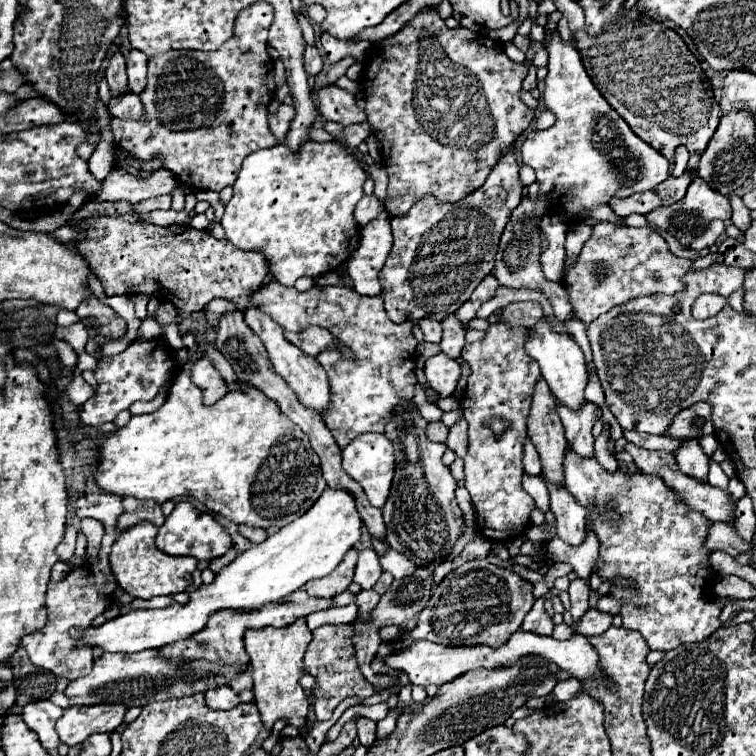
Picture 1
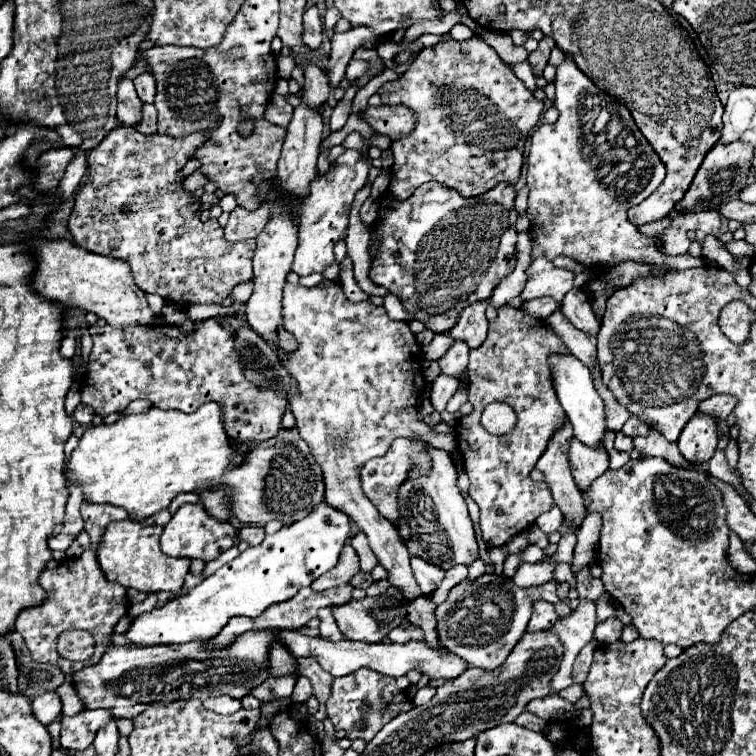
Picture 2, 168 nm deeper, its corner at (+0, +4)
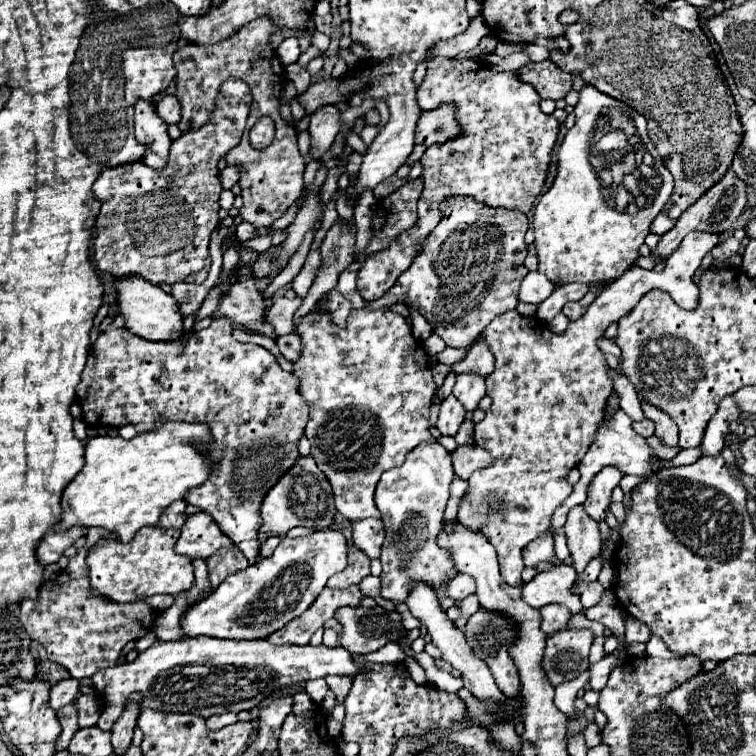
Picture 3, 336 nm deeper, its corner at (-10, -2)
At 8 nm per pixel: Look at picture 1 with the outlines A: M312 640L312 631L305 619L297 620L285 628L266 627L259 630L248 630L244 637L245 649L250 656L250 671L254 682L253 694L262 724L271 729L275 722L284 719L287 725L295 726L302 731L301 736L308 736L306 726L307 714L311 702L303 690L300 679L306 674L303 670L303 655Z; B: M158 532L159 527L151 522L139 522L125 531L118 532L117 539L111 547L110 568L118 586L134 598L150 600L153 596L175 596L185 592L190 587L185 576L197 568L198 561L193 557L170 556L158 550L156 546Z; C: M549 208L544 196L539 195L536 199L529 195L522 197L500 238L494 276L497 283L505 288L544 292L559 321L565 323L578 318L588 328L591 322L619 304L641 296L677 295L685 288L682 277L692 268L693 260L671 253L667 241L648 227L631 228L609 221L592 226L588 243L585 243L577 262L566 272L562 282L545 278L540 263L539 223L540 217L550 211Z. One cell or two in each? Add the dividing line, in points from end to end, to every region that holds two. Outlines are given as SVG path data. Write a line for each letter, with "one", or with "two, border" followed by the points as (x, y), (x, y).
A: one
B: one
C: two, border (562, 282), (561, 284), (568, 295), (569, 304), (576, 317)

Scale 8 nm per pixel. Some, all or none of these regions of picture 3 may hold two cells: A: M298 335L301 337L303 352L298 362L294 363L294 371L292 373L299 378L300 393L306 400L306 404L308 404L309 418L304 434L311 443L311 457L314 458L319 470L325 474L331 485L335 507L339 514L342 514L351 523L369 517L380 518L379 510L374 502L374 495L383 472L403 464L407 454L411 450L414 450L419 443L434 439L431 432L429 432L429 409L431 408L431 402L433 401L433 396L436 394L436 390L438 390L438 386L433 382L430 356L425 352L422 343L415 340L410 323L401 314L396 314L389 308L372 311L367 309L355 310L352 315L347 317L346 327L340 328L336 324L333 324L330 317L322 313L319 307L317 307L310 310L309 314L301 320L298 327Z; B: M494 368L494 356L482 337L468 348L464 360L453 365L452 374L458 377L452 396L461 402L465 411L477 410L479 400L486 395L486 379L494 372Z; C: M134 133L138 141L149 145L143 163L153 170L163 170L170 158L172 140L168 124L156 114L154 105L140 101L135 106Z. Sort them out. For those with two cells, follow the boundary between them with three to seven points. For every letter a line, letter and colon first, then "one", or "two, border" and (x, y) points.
A: one
B: two, border (458, 375), (474, 373), (485, 379)
C: one

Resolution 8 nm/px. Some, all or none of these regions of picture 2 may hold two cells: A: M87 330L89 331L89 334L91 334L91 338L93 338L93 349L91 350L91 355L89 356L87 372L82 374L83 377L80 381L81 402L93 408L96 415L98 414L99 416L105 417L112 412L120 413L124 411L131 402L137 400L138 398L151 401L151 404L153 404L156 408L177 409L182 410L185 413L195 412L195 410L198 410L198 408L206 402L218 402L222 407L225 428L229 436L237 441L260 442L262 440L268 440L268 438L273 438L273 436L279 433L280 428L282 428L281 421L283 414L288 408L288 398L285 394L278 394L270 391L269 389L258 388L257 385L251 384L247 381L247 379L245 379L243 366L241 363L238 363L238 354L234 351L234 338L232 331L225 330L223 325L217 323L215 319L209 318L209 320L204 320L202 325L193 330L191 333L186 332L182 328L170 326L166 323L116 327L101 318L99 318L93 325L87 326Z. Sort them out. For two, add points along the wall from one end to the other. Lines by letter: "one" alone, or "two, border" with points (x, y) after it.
A: one

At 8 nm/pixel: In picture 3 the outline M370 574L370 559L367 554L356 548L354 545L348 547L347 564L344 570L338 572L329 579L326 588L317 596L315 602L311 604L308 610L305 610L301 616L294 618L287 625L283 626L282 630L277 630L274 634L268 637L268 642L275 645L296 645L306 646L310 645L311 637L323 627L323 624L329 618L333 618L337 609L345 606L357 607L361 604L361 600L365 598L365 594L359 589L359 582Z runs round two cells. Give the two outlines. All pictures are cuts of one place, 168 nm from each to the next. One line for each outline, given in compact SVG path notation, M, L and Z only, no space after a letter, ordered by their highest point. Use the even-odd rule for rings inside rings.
M352 545L348 547L346 567L338 574L333 575L326 587L342 590L349 586L358 585L369 574L370 559L360 548Z
M358 585L339 590L323 588L315 602L301 616L294 618L282 630L277 630L268 637L268 642L275 645L310 645L311 637L323 627L329 618L333 618L337 609L345 606L357 607L365 598Z

